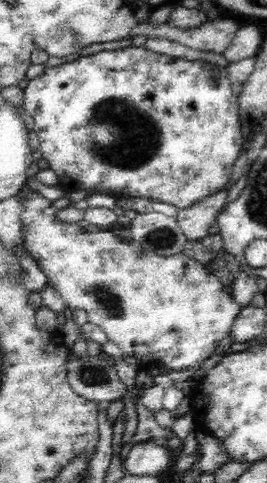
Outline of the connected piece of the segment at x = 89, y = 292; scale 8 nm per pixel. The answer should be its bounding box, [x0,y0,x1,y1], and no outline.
[18,183,240,466]

